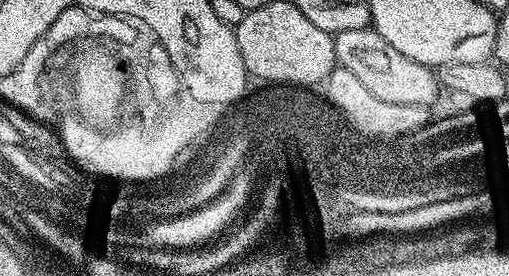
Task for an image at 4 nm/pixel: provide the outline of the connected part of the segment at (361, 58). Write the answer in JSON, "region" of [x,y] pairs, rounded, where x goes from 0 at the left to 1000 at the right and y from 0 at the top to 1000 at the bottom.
{"region":[[[725,98],[690,116],[666,116],[656,130],[656,214],[662,243],[692,254],[707,301],[723,312],[739,355],[754,370],[794,370],[845,384],[864,348],[864,308],[859,272],[839,236],[817,225],[809,210],[794,210],[778,167],[754,152],[747,123]]]}

